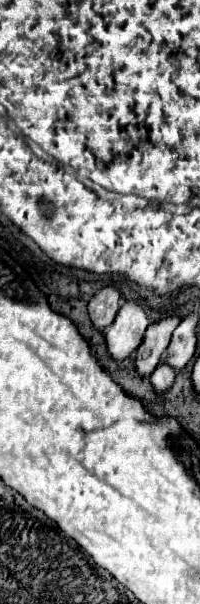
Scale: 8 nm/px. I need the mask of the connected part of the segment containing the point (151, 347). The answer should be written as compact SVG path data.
M167 317L155 325L149 325L135 359L135 371L139 377L149 377L155 371L177 325L179 317Z

